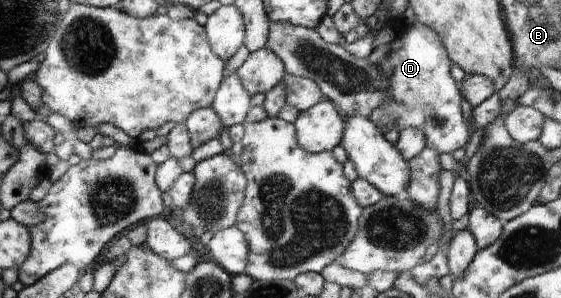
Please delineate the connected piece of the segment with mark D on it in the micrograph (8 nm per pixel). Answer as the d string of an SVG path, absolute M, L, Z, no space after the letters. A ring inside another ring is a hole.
M414 19L407 25L407 30L390 42L388 53L378 64L389 80L389 100L385 106L374 109L369 118L383 133L417 128L426 136L426 146L431 146L433 152L452 153L469 141L469 126L461 112L460 90L451 76L453 61L435 30Z

